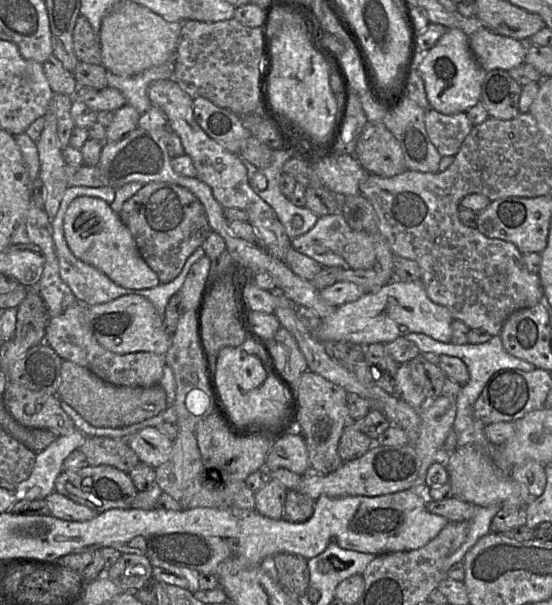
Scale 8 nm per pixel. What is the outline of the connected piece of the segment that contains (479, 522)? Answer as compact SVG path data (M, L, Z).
M490 505L487 507L482 506L476 506L475 507L475 514L469 521L469 529L466 536L465 541L463 544L452 554L448 556L448 558L445 560L443 565L443 574L446 574L447 577L447 571L457 562L463 562L464 556L466 553L477 543L477 541L482 538L483 536L492 533L491 532L491 522L494 516L499 512L501 506L499 505Z

